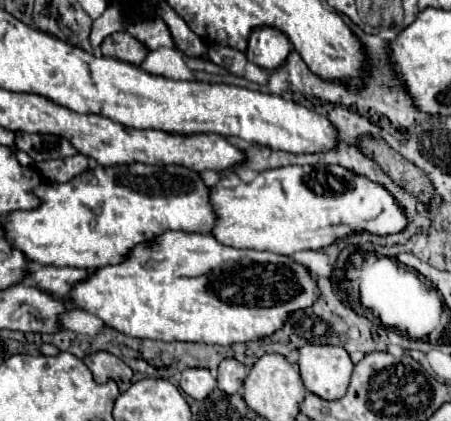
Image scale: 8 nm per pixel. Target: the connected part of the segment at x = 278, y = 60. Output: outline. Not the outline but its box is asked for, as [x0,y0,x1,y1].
[247,27,291,71]

